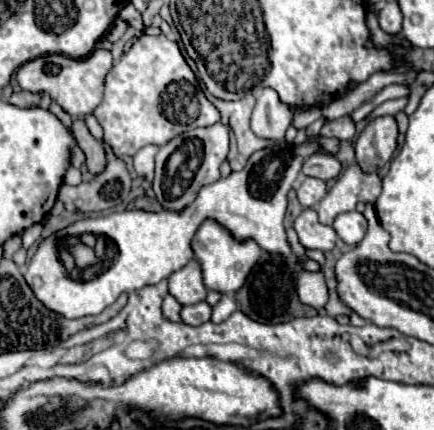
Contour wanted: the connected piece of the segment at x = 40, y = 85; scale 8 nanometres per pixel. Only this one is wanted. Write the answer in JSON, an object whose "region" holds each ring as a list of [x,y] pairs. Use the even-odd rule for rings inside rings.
{"region":[[[92,50],[86,58],[70,58],[64,54],[46,54],[22,64],[16,72],[16,80],[22,90],[48,92],[72,116],[90,114],[102,100],[104,76],[112,68],[112,54],[108,50]]]}

